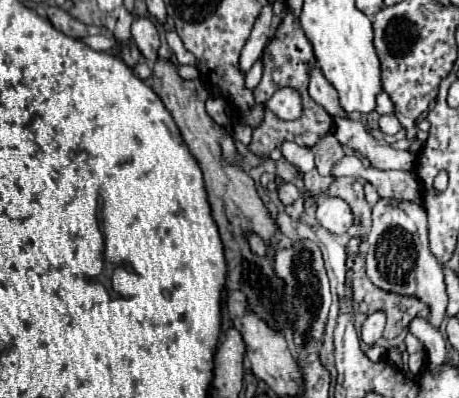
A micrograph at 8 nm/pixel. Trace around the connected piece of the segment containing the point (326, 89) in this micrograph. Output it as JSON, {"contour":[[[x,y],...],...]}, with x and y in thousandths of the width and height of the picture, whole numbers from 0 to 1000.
{"contour":[[[693,163],[675,178],[675,244],[693,264],[702,264],[719,289],[754,289],[749,274],[736,259],[732,224],[710,204],[710,193],[702,188],[702,178],[697,178]]]}

